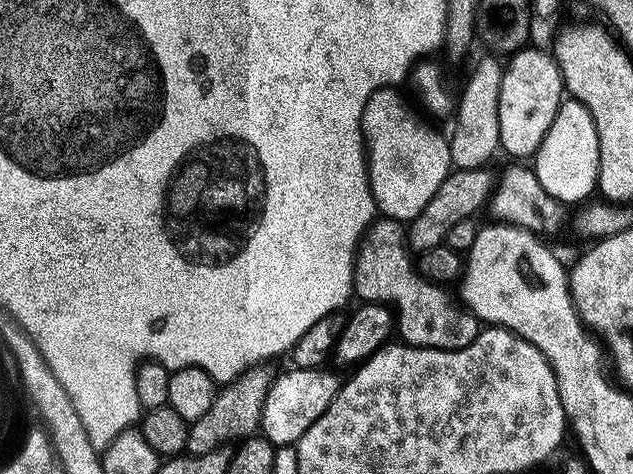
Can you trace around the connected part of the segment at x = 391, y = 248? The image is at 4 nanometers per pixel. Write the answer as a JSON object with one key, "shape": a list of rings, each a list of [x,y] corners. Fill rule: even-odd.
{"shape":[[[375,219],[374,225],[362,237],[354,263],[354,296],[360,298],[362,304],[382,304],[399,317],[417,317],[420,277],[415,257],[407,248],[408,232],[399,221]]]}

